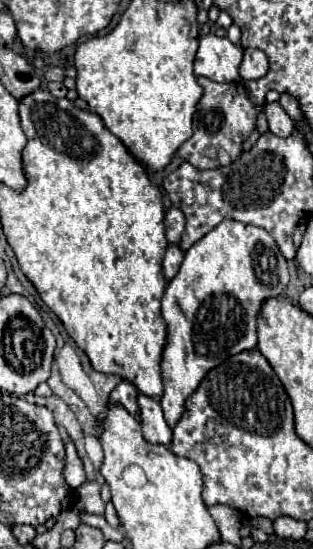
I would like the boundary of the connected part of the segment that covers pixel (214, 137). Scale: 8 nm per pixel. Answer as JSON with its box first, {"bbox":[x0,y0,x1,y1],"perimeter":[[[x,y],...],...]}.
{"bbox":[177,77,255,169],"perimeter":[[[197,77],[197,83],[205,91],[199,101],[201,117],[193,117],[193,135],[179,147],[177,155],[197,169],[215,169],[221,165],[229,165],[239,157],[239,153],[243,151],[243,141],[255,129],[255,105],[249,99],[247,91],[239,93],[235,83],[215,83],[207,77]]]}

